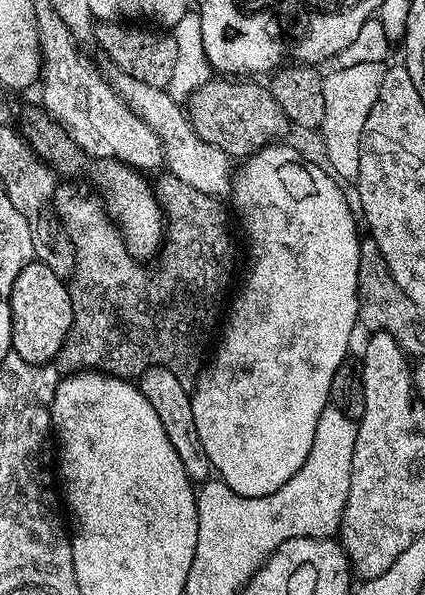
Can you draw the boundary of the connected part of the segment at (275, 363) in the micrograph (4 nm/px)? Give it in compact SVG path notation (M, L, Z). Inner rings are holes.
M287 141L268 143L240 163L243 164L238 164L233 175L229 199L235 202L239 223L251 246L251 268L231 308L230 303L226 308L221 323L223 336L219 344L217 339L209 362L199 372L191 404L197 437L218 478L241 497L265 497L277 493L305 465L305 457L313 449L317 421L321 421L321 413L329 405L333 373L348 358L347 346L359 323L357 269L361 232L355 228L356 212L353 207L351 212L336 176L310 163Z

